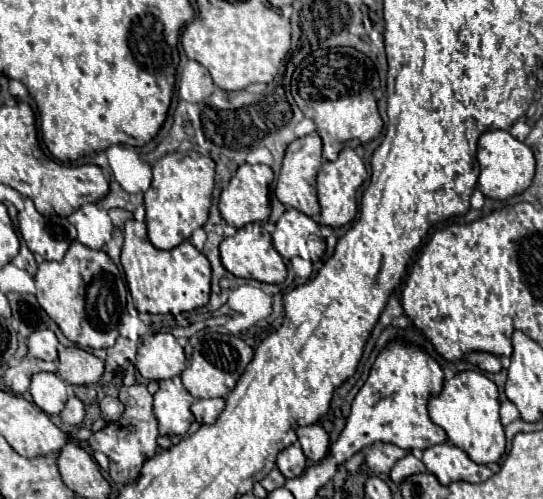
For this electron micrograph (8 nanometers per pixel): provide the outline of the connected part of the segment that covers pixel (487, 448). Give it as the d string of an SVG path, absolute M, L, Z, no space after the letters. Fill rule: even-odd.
M478 371L456 373L452 379L444 381L440 395L430 397L428 401L430 419L446 431L450 443L464 449L464 453L468 453L468 457L478 465L498 463L500 457L504 455L506 437L504 437L504 427L500 423L498 409L500 403L498 403L496 385Z

